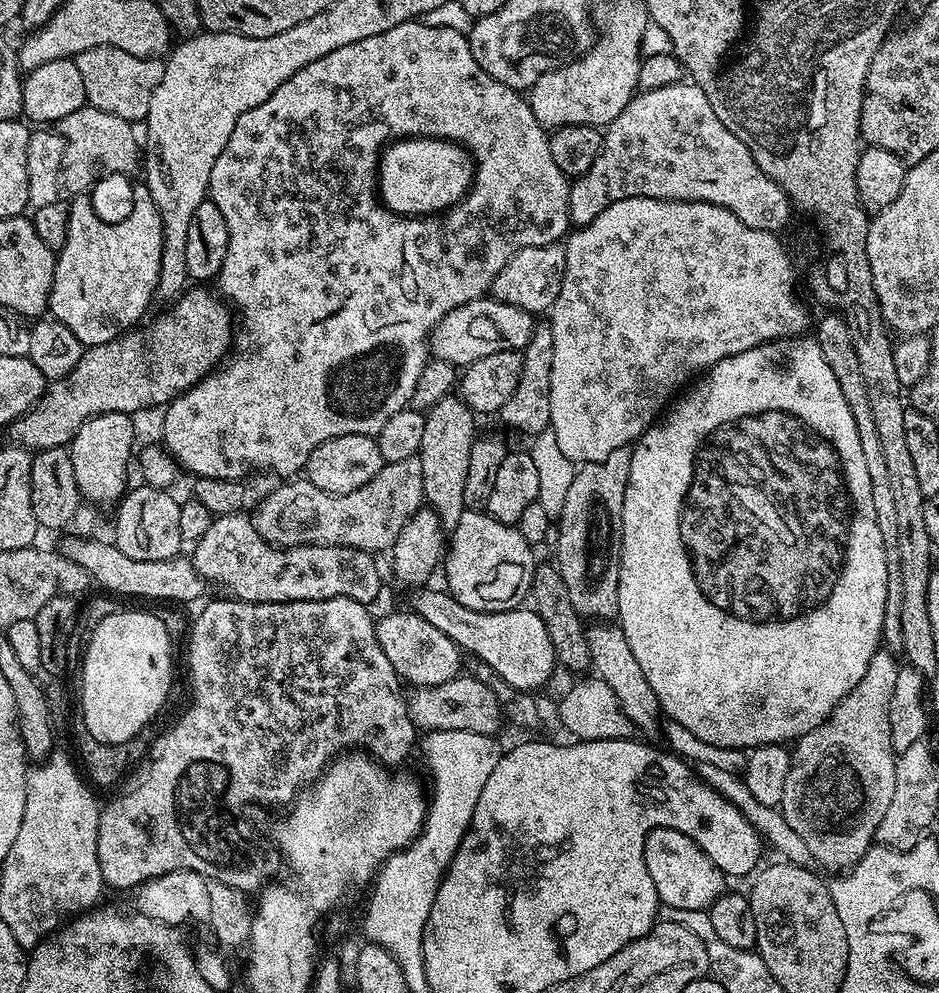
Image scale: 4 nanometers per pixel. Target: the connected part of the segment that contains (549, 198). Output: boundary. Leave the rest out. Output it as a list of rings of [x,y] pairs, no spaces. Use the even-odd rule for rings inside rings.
[[[408,20],[404,24],[394,26],[394,30],[386,30],[386,34],[374,34],[374,38],[362,38],[362,42],[342,46],[342,50],[334,50],[330,54],[318,58],[318,62],[310,62],[310,66],[302,66],[302,70],[298,70],[289,80],[282,82],[282,86],[278,86],[278,90],[274,90],[274,94],[270,94],[270,98],[266,98],[266,102],[254,106],[254,110],[246,110],[246,114],[242,114],[236,120],[234,134],[230,134],[230,142],[226,142],[222,154],[218,154],[218,158],[214,162],[214,170],[210,170],[210,182],[208,183],[208,196],[214,202],[214,206],[218,206],[218,210],[222,210],[222,216],[226,218],[226,230],[230,230],[226,262],[222,262],[222,270],[218,277],[218,285],[220,284],[218,292],[238,313],[239,323],[240,320],[244,323],[244,329],[241,332],[239,329],[235,333],[234,347],[231,349],[230,355],[217,367],[215,372],[211,372],[206,379],[200,380],[192,388],[186,389],[185,392],[167,405],[166,411],[168,413],[164,416],[164,440],[162,439],[162,444],[163,447],[167,448],[168,453],[172,455],[172,459],[180,465],[185,473],[193,472],[191,475],[196,478],[205,476],[206,478],[218,478],[219,480],[243,481],[245,479],[244,475],[251,468],[265,468],[268,472],[277,472],[278,475],[284,476],[280,478],[292,478],[299,473],[296,472],[299,468],[301,471],[307,465],[310,454],[314,454],[314,450],[330,438],[338,438],[342,434],[362,434],[373,438],[379,436],[382,428],[386,426],[386,422],[390,422],[390,418],[394,418],[394,414],[398,414],[402,409],[411,405],[415,386],[418,385],[418,380],[430,361],[430,337],[432,329],[438,326],[438,322],[442,322],[442,318],[446,318],[446,314],[450,314],[450,310],[454,310],[471,300],[481,299],[491,289],[494,278],[498,278],[498,272],[502,270],[502,266],[506,266],[506,262],[510,262],[510,258],[514,258],[514,254],[518,254],[518,250],[555,244],[563,241],[569,235],[568,189],[570,180],[569,177],[562,174],[562,170],[558,170],[558,166],[550,154],[548,138],[549,133],[538,122],[538,118],[534,118],[534,110],[528,105],[527,99],[517,89],[490,78],[490,74],[486,74],[486,70],[482,70],[482,66],[478,66],[478,62],[474,62],[474,54],[470,50],[468,37],[465,33],[450,30],[449,28],[431,28],[420,20]],[[413,136],[434,136],[438,140],[453,140],[455,144],[461,144],[463,148],[467,148],[474,161],[472,187],[468,189],[468,193],[453,208],[449,208],[443,215],[400,216],[397,212],[392,212],[389,208],[384,207],[378,195],[380,157],[384,149],[397,140],[406,140]]]

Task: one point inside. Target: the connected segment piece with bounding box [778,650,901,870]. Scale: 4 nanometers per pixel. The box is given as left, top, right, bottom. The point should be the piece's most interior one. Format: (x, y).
(842, 778)

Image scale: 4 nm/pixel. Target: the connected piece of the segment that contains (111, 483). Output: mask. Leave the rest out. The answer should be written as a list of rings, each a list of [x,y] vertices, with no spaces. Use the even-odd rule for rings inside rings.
[[[107,412],[101,416],[91,416],[84,421],[82,430],[74,434],[70,462],[74,462],[74,482],[78,482],[78,490],[85,501],[96,506],[115,505],[128,491],[128,463],[131,460],[133,463],[134,449],[137,447],[136,428],[132,420],[133,417],[126,412]]]

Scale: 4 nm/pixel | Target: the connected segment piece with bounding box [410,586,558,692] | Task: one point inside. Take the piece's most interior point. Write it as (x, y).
(515, 643)

